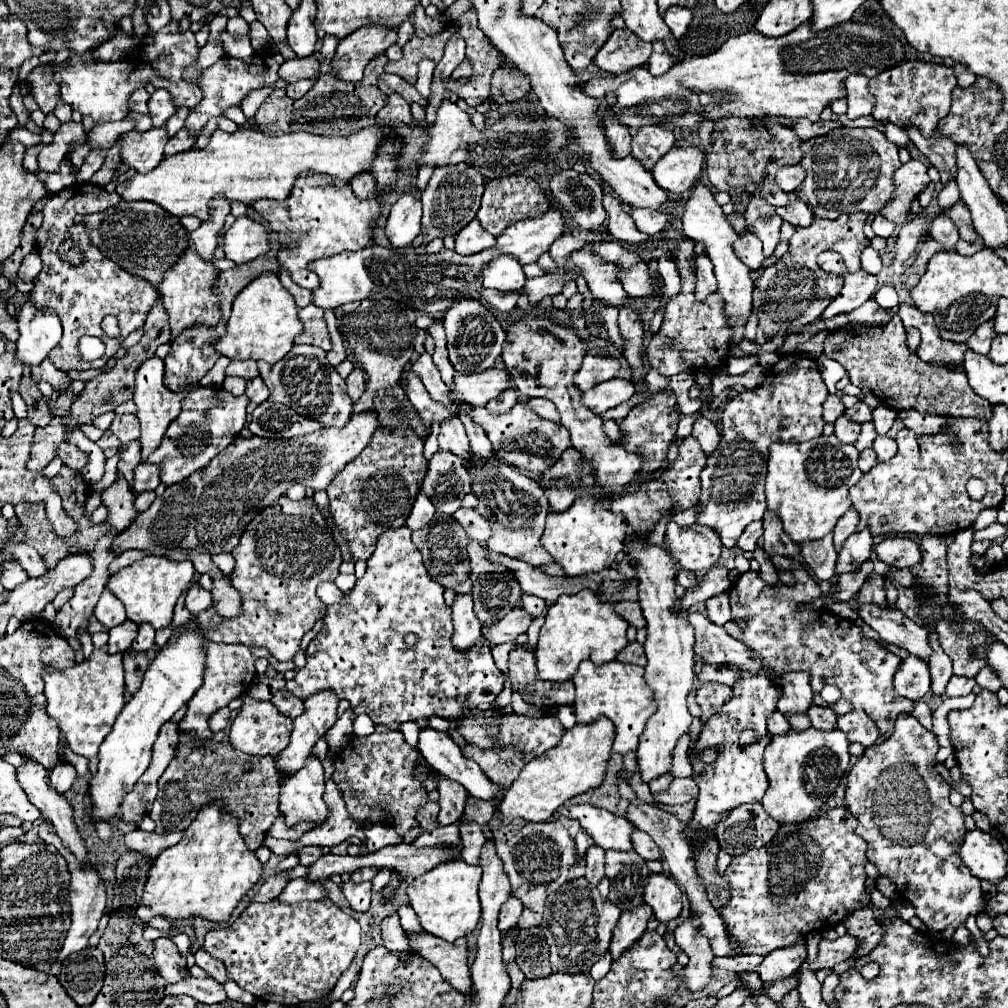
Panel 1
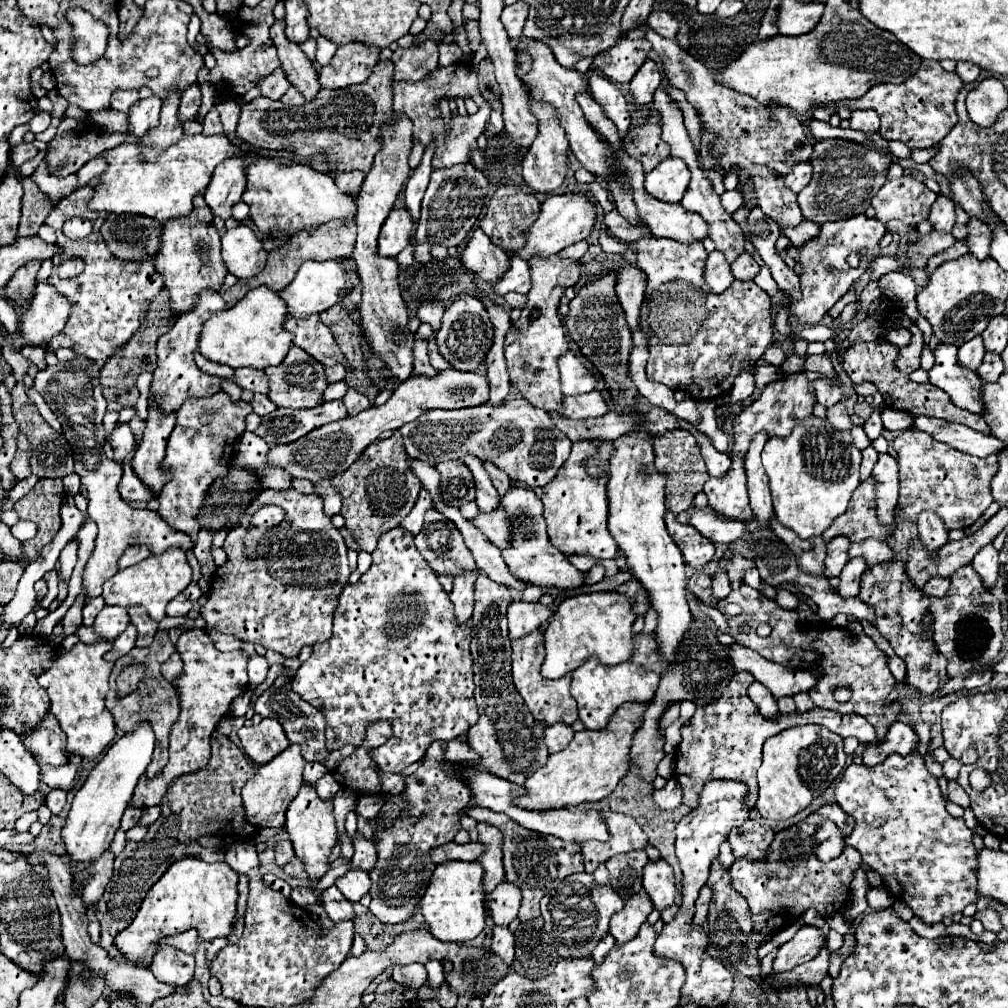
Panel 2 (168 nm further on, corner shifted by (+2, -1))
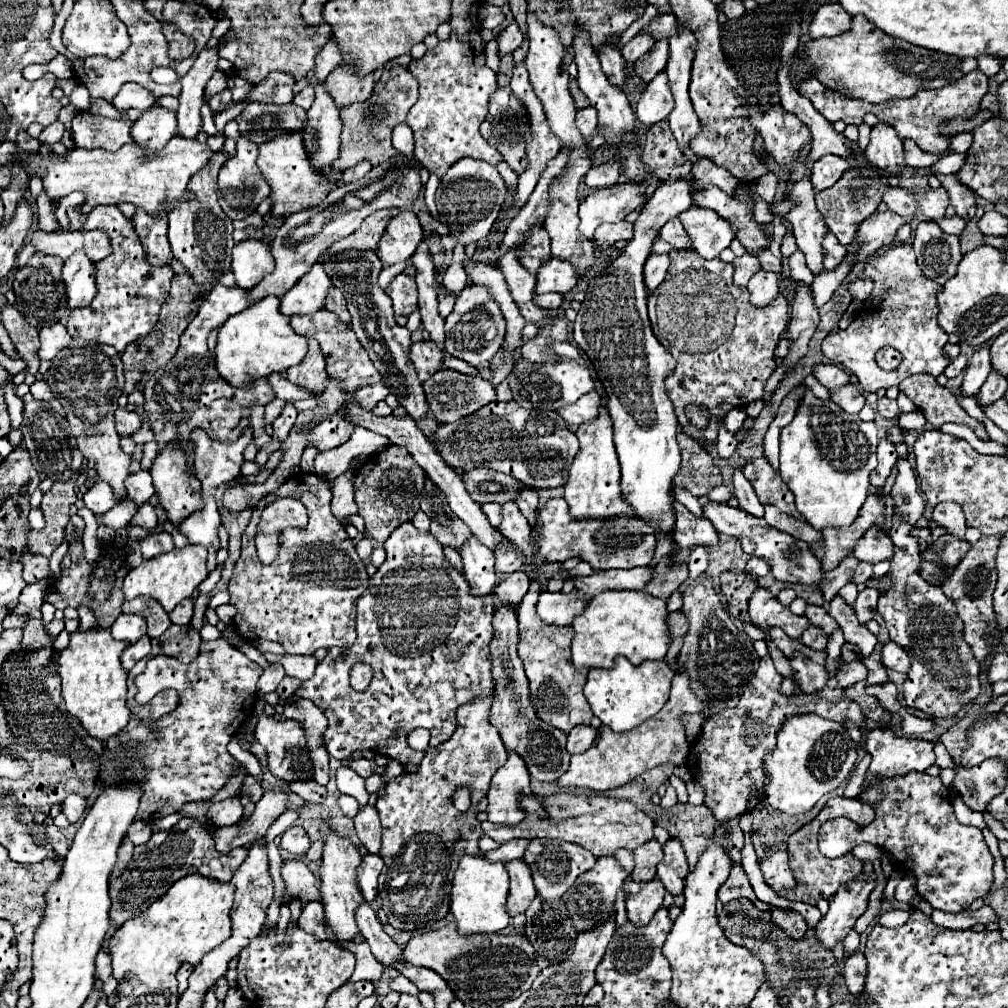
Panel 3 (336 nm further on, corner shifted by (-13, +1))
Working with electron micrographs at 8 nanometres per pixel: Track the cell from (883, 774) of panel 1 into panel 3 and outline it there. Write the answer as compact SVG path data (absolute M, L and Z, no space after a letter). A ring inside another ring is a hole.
M907 773L903 777L885 779L881 783L875 781L875 785L869 787L869 791L861 797L861 801L873 805L875 819L871 821L871 825L863 828L843 817L827 821L819 831L819 849L825 857L835 859L849 853L859 843L873 843L883 851L889 851L895 857L895 863L901 871L909 871L915 875L917 893L925 901L929 901L931 907L949 913L969 909L969 905L975 899L989 893L993 885L993 857L983 839L983 833L977 827L961 825L955 819L953 805L949 799L949 789L941 783L939 777L929 777L927 773Z

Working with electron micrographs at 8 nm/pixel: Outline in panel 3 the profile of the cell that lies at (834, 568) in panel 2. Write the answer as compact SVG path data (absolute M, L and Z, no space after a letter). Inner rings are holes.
M849 555L847 559L843 559L839 563L837 569L827 571L827 575L823 577L823 587L819 587L821 593L823 593L823 599L827 603L839 593L839 589L843 585L847 585L851 581L851 577L853 577L853 573L857 569L857 563L859 563L859 559L855 559L855 555Z

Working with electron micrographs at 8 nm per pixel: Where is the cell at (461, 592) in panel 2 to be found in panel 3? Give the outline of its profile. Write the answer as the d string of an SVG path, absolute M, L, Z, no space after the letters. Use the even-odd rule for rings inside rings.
M471 537L469 543L457 549L463 559L463 573L471 585L473 595L491 595L497 585L497 573L493 569L493 551L483 547L479 539Z

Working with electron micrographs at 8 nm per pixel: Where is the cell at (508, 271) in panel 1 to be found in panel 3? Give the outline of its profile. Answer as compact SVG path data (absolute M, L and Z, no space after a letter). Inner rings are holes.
M551 259L537 273L537 293L561 293L567 295L579 285L581 275L575 267L561 259Z

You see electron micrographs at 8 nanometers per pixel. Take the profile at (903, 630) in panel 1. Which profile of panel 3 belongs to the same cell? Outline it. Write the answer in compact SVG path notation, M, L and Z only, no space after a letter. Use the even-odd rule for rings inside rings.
M709 501L703 507L703 517L707 517L719 533L735 535L741 541L745 553L763 557L771 565L771 573L777 581L801 583L801 585L819 585L821 583L821 577L823 577L821 563L811 553L809 545L783 533L783 531L775 531L775 527L771 527L765 519L757 519L757 517L745 513L743 509L731 507L729 503L715 503L715 501Z

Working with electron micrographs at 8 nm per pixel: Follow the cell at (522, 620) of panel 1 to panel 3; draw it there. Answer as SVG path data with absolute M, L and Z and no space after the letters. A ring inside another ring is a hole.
M541 593L539 603L537 603L537 613L541 621L549 625L571 625L577 615L583 613L587 603L583 603L581 597L577 597L575 603L567 603L561 595L553 593Z

